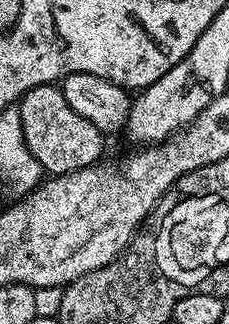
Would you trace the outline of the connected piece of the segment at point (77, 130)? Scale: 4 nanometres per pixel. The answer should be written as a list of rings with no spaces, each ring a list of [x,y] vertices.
[[[45,83],[39,87],[34,87],[22,96],[17,104],[16,110],[20,113],[20,123],[24,129],[24,141],[40,161],[43,172],[51,176],[63,175],[79,171],[85,167],[92,167],[103,158],[102,139],[104,133],[92,125],[92,121],[87,121],[64,101],[64,93],[61,86],[53,83]]]

